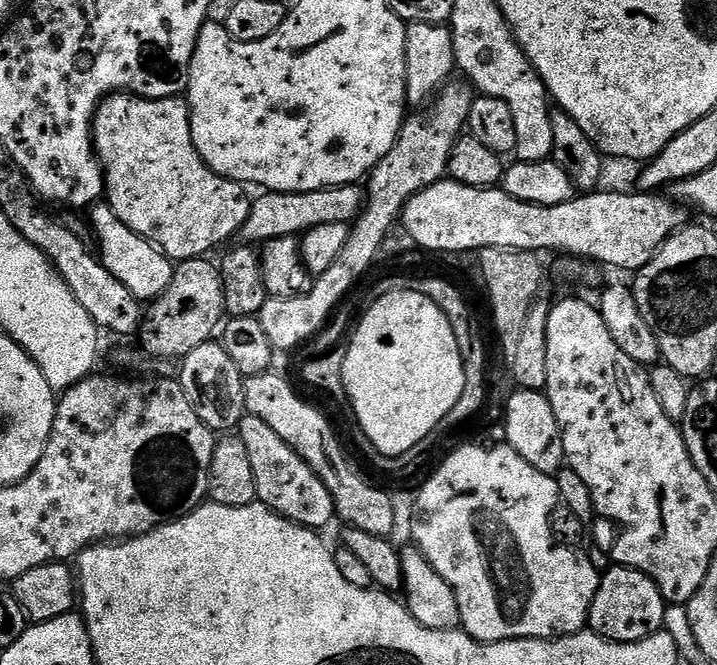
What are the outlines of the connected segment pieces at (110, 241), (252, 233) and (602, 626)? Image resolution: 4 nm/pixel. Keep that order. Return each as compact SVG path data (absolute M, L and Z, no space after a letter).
M107 202L93 204L90 215L92 228L96 231L95 247L106 270L110 270L110 274L114 274L114 278L118 278L118 282L122 282L122 286L126 286L126 290L130 290L130 294L134 294L134 298L141 302L158 299L172 281L173 261L169 260L156 245L127 228Z
M359 183L330 186L309 192L270 192L252 200L252 209L238 236L245 245L263 246L274 238L299 237L314 226L351 225L364 208L366 192Z
M612 566L609 572L605 571L600 577L598 594L594 594L594 602L588 607L587 627L601 636L604 640L612 640L615 644L633 644L642 642L646 638L657 635L664 627L664 610L666 601L658 586L646 574L636 568L621 568Z

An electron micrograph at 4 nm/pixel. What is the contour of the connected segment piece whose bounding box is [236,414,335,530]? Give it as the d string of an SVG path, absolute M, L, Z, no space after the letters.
M245 415L236 429L240 441L250 455L254 471L256 497L259 503L293 523L321 530L335 517L333 498L325 484L313 474L309 466L292 448L285 445L278 434L257 416Z

